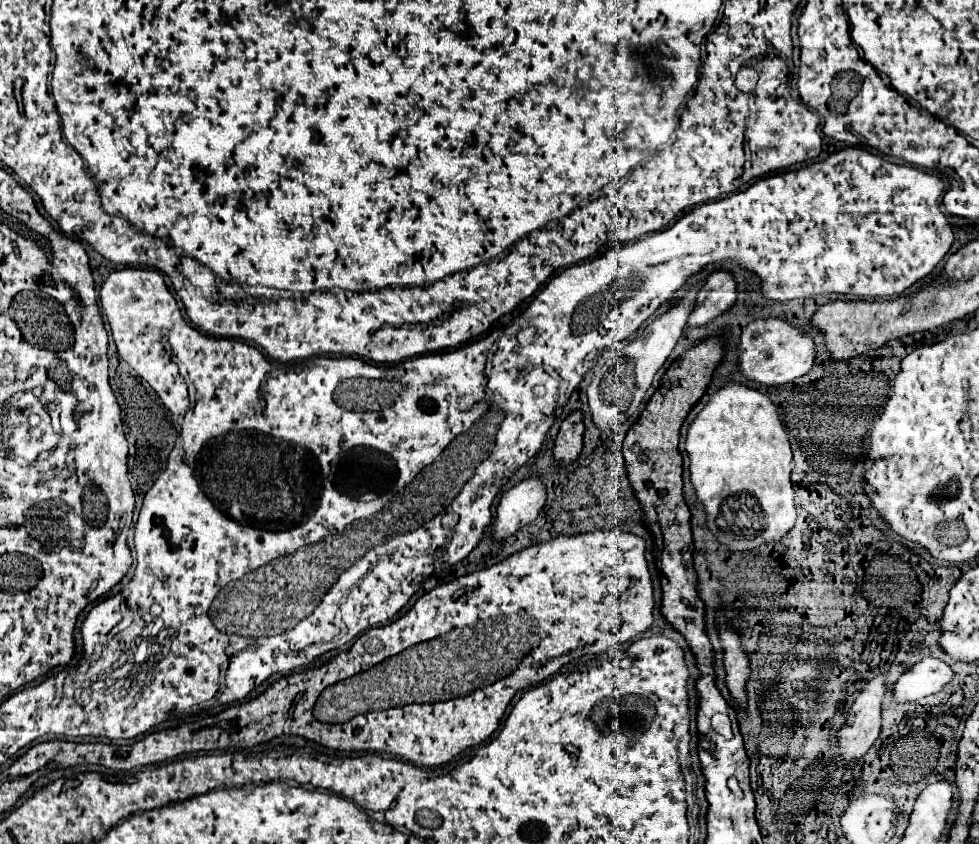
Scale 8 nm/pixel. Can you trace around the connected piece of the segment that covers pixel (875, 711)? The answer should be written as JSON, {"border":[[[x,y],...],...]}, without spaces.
{"border":[[[881,673],[867,681],[859,697],[855,699],[849,717],[839,731],[839,747],[841,747],[841,759],[839,767],[843,767],[847,761],[863,757],[869,747],[875,743],[881,731],[881,703],[889,691],[887,685],[887,673]]]}

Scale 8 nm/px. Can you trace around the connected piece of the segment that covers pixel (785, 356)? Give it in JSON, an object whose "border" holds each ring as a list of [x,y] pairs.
{"border":[[[775,317],[759,319],[743,329],[739,343],[739,367],[749,379],[761,385],[771,387],[789,383],[811,371],[815,359],[817,359],[817,345],[813,337],[803,327],[799,327],[789,319],[775,319]]]}

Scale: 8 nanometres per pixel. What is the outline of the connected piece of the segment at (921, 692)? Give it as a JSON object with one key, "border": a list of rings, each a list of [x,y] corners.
{"border":[[[925,657],[897,681],[893,689],[895,701],[917,701],[927,695],[939,693],[945,685],[953,681],[953,677],[953,669],[945,661],[937,657]]]}

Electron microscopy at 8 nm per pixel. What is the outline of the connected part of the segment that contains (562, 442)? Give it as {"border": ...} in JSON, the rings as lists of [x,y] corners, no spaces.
{"border":[[[575,409],[561,423],[561,429],[559,429],[559,435],[557,435],[555,447],[553,447],[553,455],[555,455],[557,461],[571,463],[579,455],[579,451],[583,447],[583,433],[585,433],[583,419],[585,419],[583,411],[581,409]]]}

